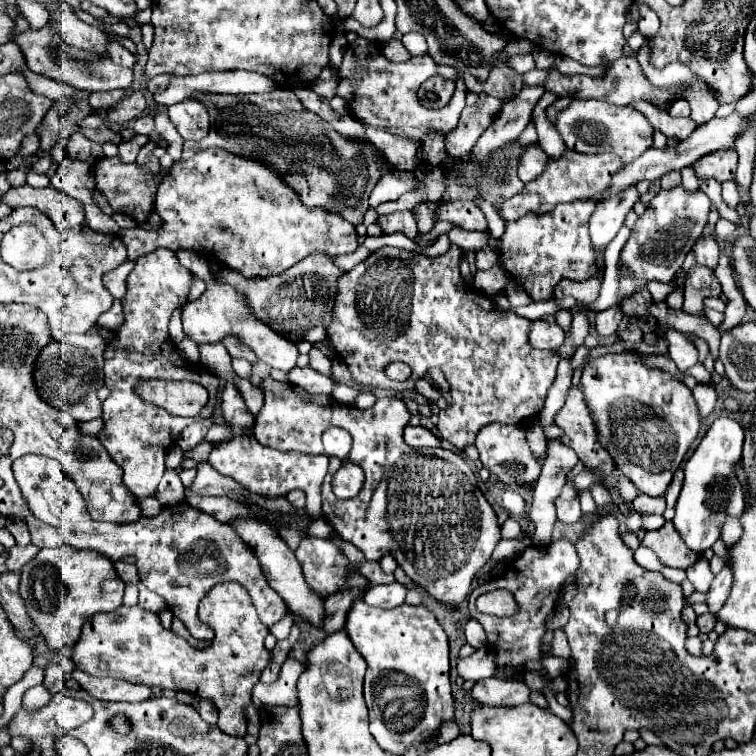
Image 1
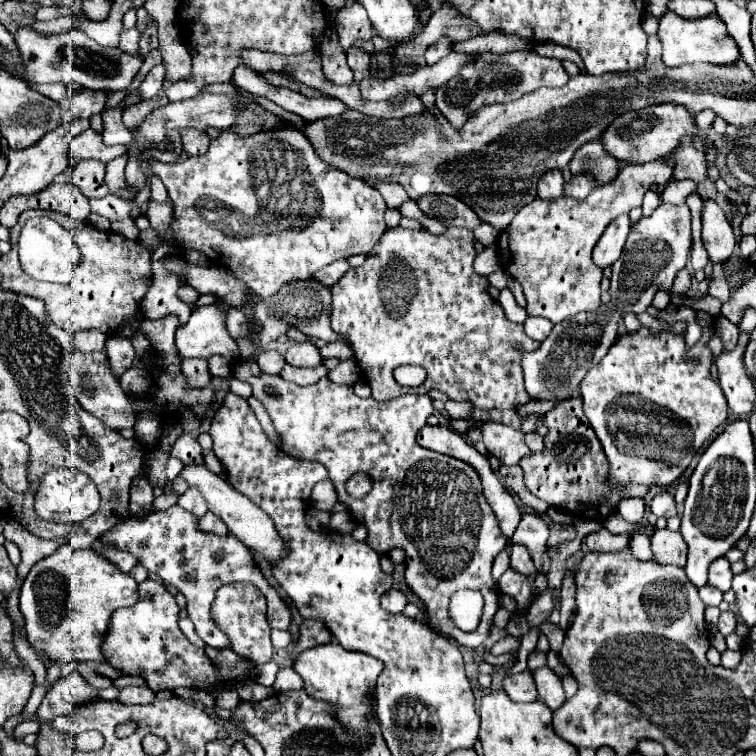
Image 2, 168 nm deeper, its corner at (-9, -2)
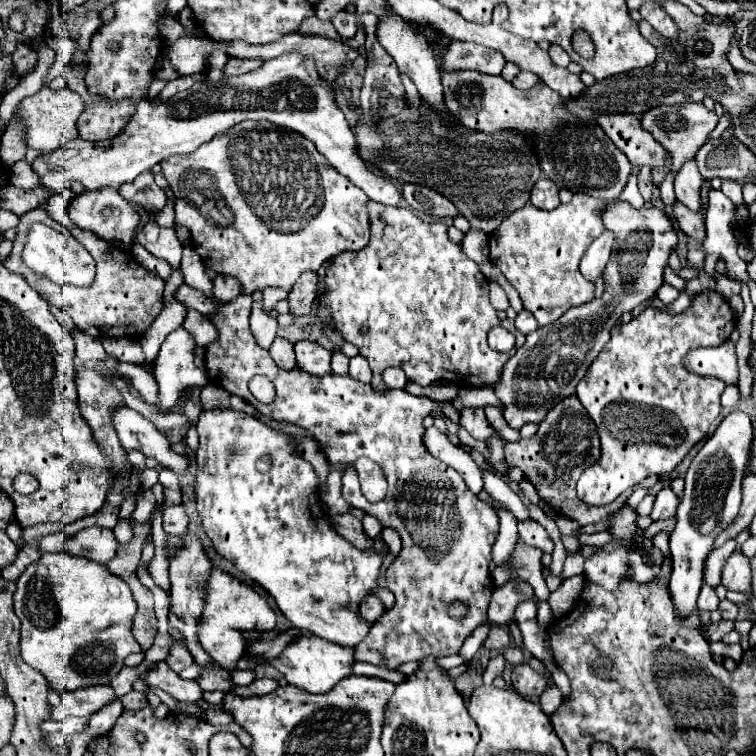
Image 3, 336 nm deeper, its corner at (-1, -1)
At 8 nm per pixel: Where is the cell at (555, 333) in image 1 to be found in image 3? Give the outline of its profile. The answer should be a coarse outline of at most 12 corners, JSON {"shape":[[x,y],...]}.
{"shape":[[526,309],[516,315],[514,325],[528,335],[538,329],[534,315]]}

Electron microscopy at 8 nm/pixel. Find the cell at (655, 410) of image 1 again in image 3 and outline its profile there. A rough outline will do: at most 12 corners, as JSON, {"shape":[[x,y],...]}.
{"shape":[[716,291],[612,327],[576,395],[602,457],[578,479],[608,505],[668,475],[722,413],[688,371],[736,315]]}

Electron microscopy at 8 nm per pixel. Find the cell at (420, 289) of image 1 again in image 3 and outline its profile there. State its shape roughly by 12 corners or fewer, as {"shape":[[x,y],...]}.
{"shape":[[366,205],[326,269],[332,323],[422,387],[496,385],[510,353],[444,223]]}

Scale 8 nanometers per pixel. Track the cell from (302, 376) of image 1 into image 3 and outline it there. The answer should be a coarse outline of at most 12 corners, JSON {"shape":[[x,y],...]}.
{"shape":[[276,337],[270,355],[278,367],[296,367],[294,345]]}

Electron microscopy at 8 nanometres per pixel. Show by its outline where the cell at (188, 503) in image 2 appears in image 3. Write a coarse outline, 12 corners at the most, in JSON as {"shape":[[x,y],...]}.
{"shape":[[182,505],[164,511],[164,531],[168,535],[184,535],[188,515]]}

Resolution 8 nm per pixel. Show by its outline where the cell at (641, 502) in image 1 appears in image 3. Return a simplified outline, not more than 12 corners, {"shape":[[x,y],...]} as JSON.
{"shape":[[670,487],[656,495],[652,521],[674,517],[680,499]]}

